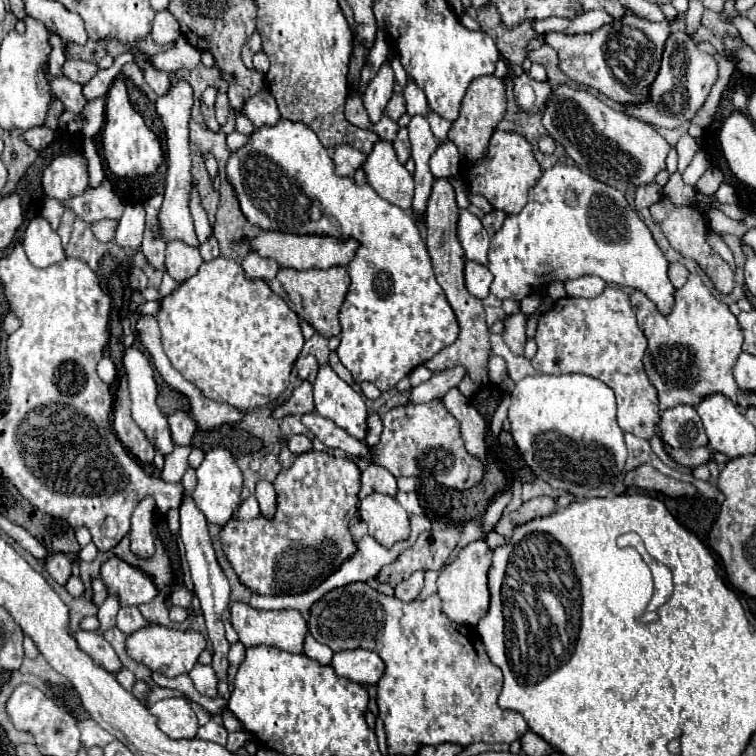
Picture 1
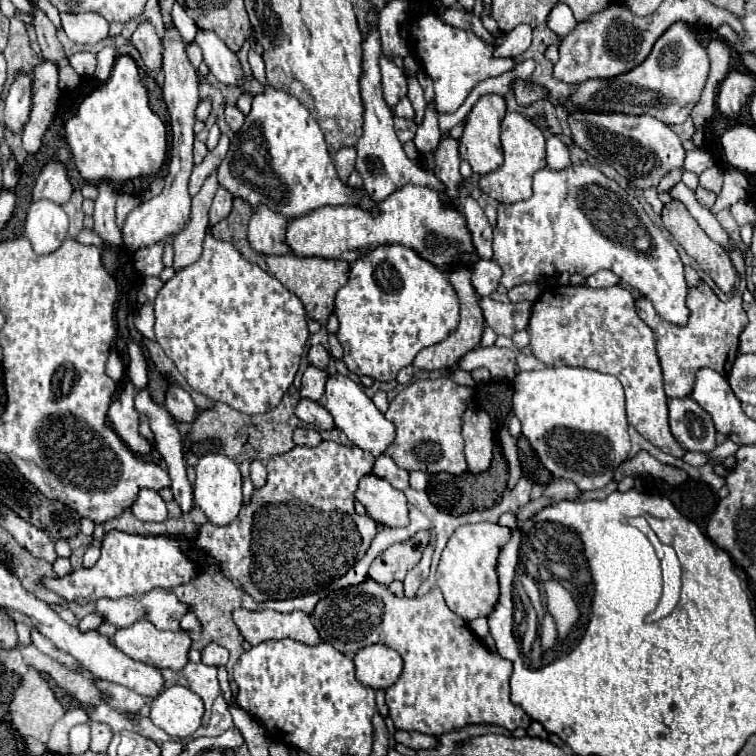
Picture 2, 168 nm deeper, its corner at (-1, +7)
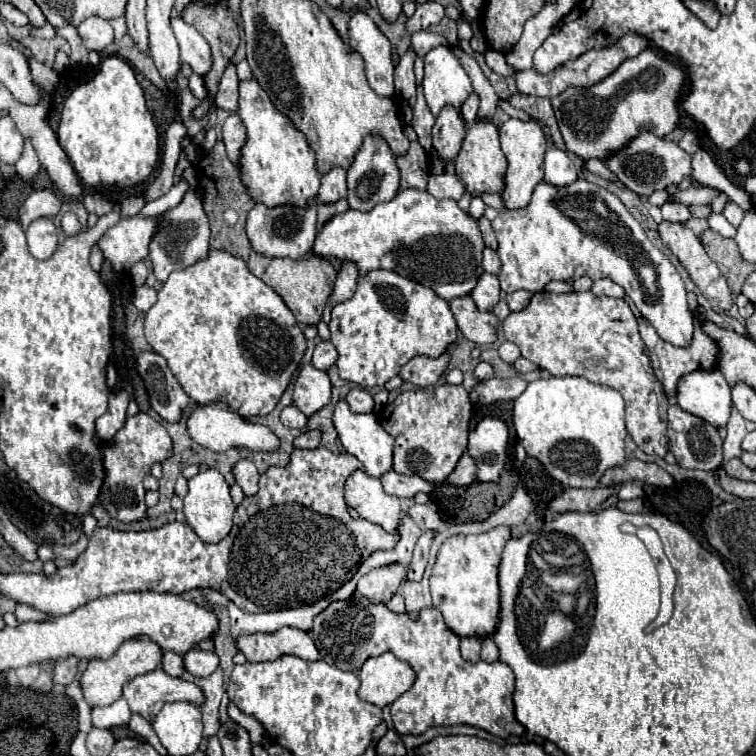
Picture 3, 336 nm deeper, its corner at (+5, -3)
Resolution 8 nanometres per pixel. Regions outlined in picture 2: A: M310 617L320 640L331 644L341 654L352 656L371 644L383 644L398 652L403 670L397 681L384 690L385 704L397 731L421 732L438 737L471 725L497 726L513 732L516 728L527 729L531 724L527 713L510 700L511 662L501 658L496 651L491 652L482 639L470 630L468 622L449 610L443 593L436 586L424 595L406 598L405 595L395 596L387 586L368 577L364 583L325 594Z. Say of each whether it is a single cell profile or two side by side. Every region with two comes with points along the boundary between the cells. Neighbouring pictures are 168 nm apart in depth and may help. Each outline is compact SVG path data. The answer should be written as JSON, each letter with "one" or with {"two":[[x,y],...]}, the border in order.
{"A":"one"}

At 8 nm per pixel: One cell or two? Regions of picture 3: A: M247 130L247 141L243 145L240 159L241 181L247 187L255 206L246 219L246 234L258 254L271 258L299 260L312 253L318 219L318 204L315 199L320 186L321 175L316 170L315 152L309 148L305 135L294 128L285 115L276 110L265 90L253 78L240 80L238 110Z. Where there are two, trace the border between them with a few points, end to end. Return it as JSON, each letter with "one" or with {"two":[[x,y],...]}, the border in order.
{"A":{"two":[[314,200],[311,199],[303,206],[281,204],[269,207],[261,201],[255,203]]}}

